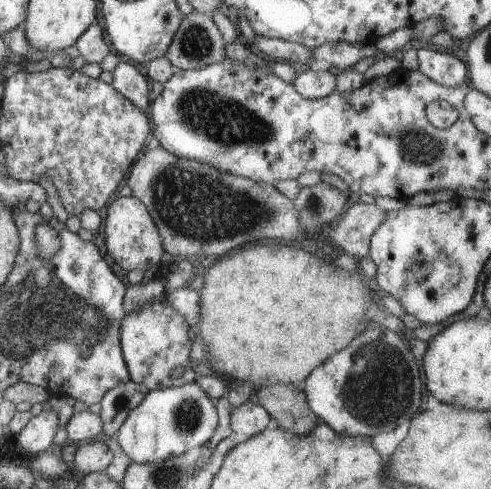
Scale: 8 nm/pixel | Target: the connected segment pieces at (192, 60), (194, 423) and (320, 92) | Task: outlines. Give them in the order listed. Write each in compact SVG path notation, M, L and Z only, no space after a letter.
M196 10L183 16L166 58L179 69L201 69L227 56L225 40L210 15Z
M194 381L181 387L149 391L142 402L130 411L115 435L132 463L153 463L173 459L191 448L204 446L218 423L214 400Z
M311 68L299 74L294 80L294 88L307 99L321 99L336 91L337 75L334 70Z

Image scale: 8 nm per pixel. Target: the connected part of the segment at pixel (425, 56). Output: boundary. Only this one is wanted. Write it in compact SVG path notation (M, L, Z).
M424 46L417 50L419 71L445 87L459 87L468 81L468 67L454 55Z

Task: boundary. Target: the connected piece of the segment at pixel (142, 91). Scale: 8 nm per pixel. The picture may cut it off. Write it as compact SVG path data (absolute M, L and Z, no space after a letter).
M120 62L114 71L111 85L121 92L128 101L133 102L140 110L145 111L150 106L150 86L145 75L132 64Z

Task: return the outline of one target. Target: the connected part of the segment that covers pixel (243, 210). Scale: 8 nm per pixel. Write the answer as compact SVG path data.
M160 145L144 152L144 156L130 167L126 184L131 188L131 196L146 206L152 220L158 227L166 258L188 259L200 256L222 256L236 246L252 244L256 240L303 239L304 230L298 220L294 203L286 198L274 185L259 183L232 173L220 172L217 168L178 158Z

